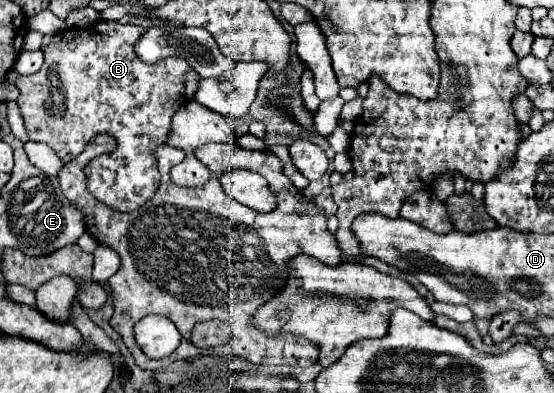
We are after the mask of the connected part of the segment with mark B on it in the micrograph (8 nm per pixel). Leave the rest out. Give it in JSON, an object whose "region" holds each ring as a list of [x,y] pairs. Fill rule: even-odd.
{"region":[[[97,22],[91,28],[67,28],[51,38],[51,42],[43,48],[45,64],[37,74],[19,76],[17,88],[21,90],[17,104],[21,118],[25,122],[29,140],[45,142],[51,146],[63,162],[71,162],[77,158],[87,142],[97,134],[111,134],[117,140],[117,150],[93,159],[85,167],[89,176],[89,190],[93,196],[107,206],[129,212],[141,208],[159,186],[159,170],[155,168],[155,158],[151,152],[165,144],[171,116],[179,110],[181,104],[191,100],[195,88],[199,84],[199,76],[193,68],[175,56],[159,60],[155,64],[145,64],[135,54],[135,42],[145,34],[143,26],[121,26],[119,22]]]}

